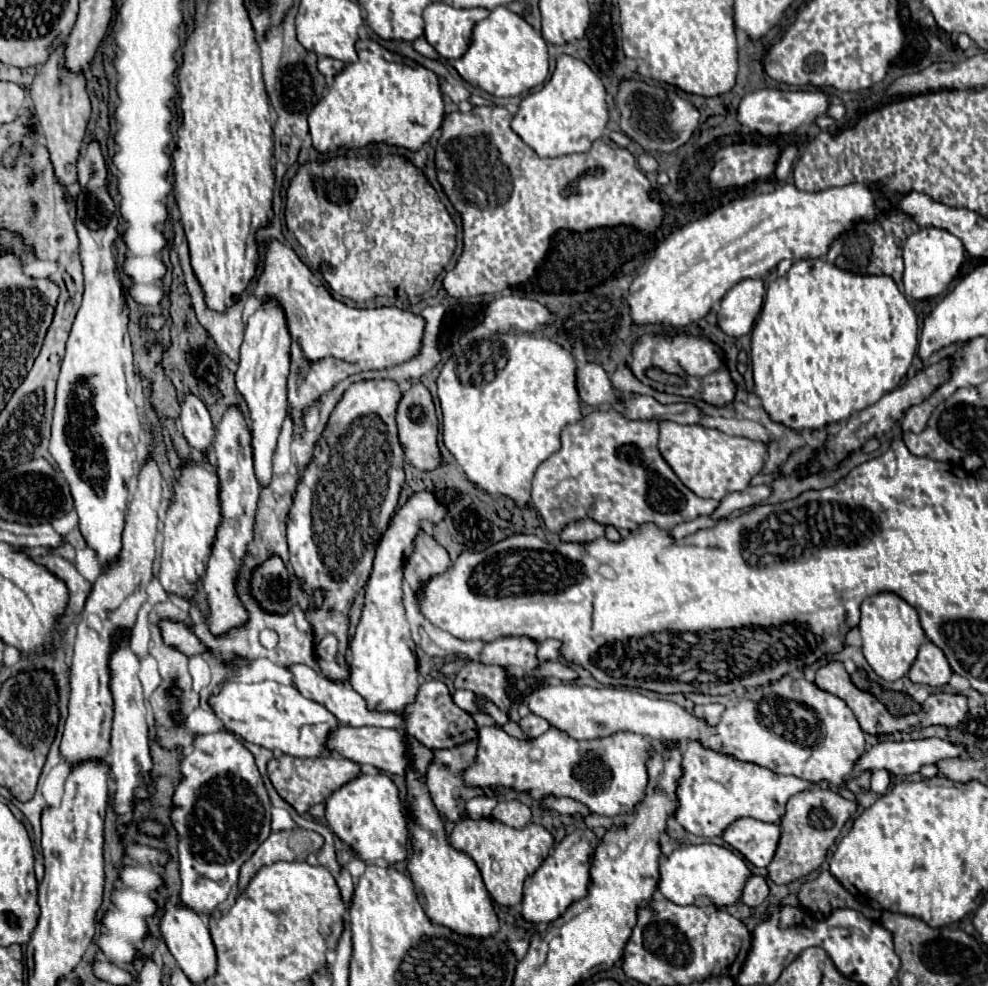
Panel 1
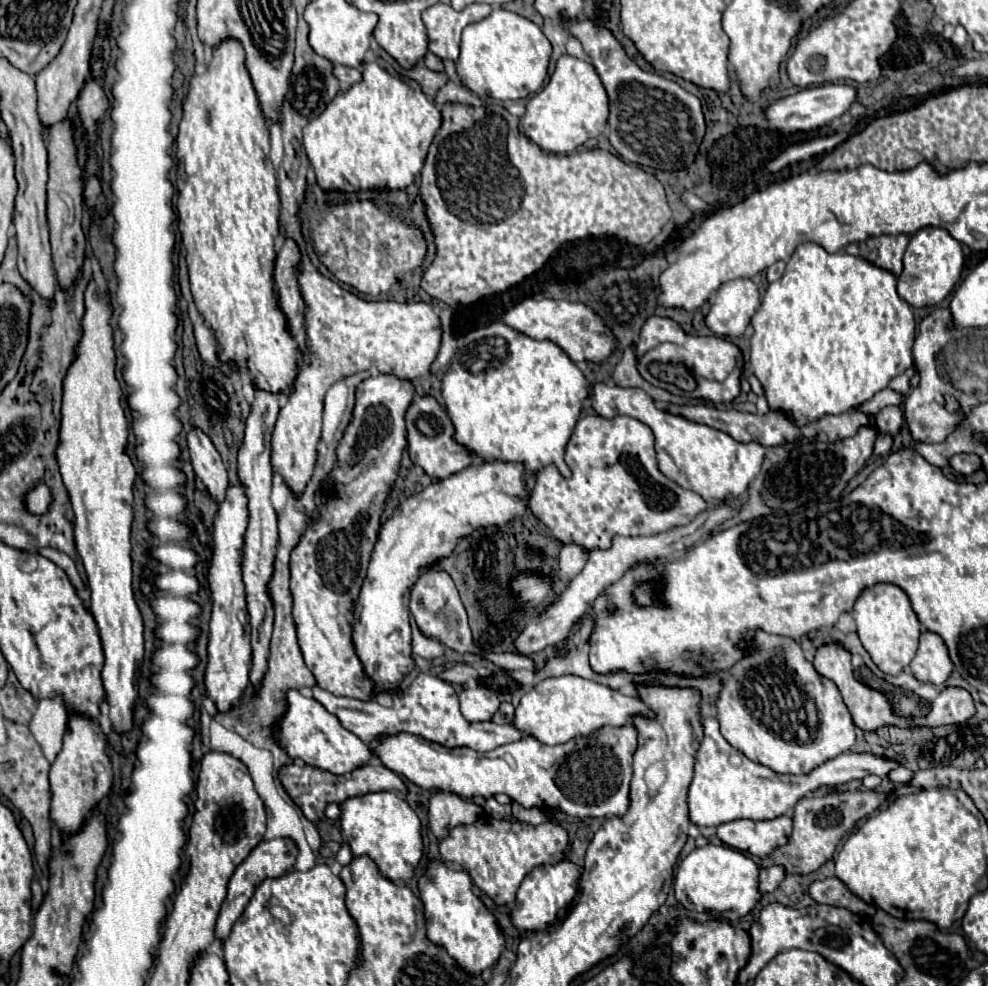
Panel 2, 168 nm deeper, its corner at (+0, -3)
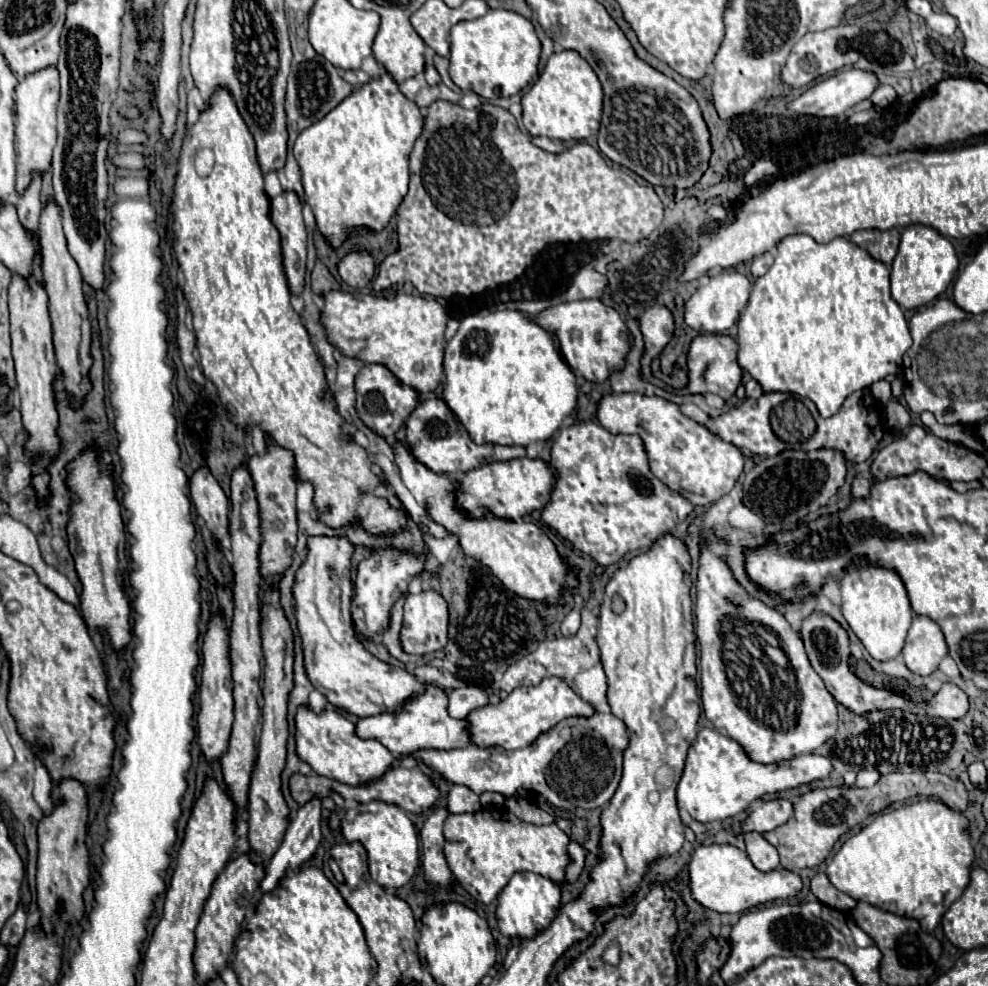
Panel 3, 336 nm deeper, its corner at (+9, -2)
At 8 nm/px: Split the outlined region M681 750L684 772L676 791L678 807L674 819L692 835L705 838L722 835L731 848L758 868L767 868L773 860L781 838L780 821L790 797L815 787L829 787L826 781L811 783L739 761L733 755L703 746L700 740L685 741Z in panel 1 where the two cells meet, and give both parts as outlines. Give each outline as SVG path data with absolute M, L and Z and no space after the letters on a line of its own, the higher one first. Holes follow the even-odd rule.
M700 740L681 745L683 776L676 791L678 799L674 819L695 836L716 837L740 817L778 823L785 816L790 797L815 787L829 787L826 781L811 783L789 775L778 775L771 769L748 761L739 761L733 755L709 749Z
M740 817L726 827L722 838L755 867L767 868L776 853L781 832L780 822Z

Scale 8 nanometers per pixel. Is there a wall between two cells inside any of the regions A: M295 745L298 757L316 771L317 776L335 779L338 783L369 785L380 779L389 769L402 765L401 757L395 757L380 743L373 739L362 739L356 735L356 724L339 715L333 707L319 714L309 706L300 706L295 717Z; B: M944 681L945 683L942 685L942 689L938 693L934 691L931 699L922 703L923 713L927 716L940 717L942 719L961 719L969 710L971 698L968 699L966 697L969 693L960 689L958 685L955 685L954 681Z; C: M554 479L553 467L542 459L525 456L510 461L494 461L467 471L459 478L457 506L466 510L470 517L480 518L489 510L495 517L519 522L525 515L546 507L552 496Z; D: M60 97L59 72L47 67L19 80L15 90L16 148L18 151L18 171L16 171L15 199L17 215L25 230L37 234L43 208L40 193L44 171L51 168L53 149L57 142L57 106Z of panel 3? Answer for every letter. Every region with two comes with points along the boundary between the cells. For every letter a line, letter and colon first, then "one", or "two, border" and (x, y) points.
A: one
B: one
C: one
D: two, border (40, 176), (37, 173), (35, 174), (24, 190), (16, 196)

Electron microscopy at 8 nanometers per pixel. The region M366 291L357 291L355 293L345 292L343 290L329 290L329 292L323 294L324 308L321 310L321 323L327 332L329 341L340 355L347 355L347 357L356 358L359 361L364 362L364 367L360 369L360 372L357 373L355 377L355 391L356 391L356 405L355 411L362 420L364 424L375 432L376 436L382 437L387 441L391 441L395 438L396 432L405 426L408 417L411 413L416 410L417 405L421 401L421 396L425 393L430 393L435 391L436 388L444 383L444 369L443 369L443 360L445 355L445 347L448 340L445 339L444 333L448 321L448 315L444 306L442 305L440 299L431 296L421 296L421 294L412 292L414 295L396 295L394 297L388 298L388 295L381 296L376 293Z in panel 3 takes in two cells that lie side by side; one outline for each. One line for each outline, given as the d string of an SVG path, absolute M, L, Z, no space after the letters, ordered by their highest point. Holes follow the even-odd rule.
M329 290L329 292L323 294L323 302L324 308L321 310L321 323L327 332L327 336L329 341L333 346L335 346L336 350L340 355L347 355L347 357L356 358L359 361L364 362L365 364L373 364L373 363L381 363L385 365L392 371L393 375L396 376L400 382L404 383L404 385L408 385L408 387L412 387L412 389L419 392L420 396L423 396L425 393L430 393L435 391L436 388L444 383L444 369L443 369L443 360L445 355L445 347L448 340L445 339L444 333L446 330L446 326L448 321L448 315L446 315L446 311L444 306L442 305L440 299L431 296L421 296L421 294L412 292L414 295L396 295L394 297L388 298L388 295L381 296L376 293L369 292L370 295L367 294L366 291L357 291L355 293L345 292L343 290Z
M381 363L364 364L355 377L355 411L364 424L375 432L376 436L387 441L395 438L396 432L405 426L408 417L416 410L421 401L419 392L404 385L392 371Z

